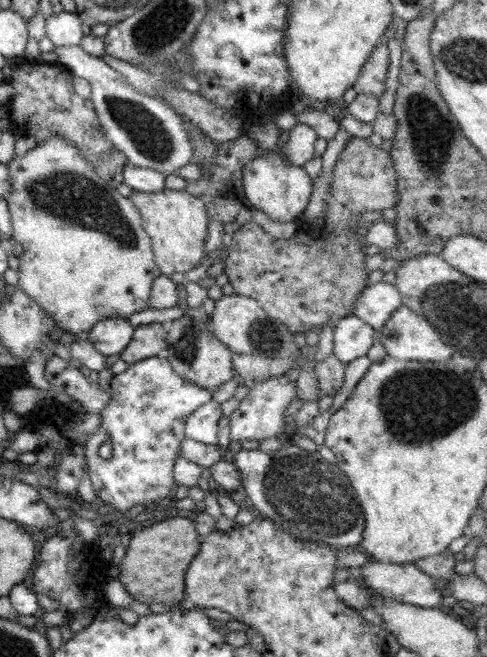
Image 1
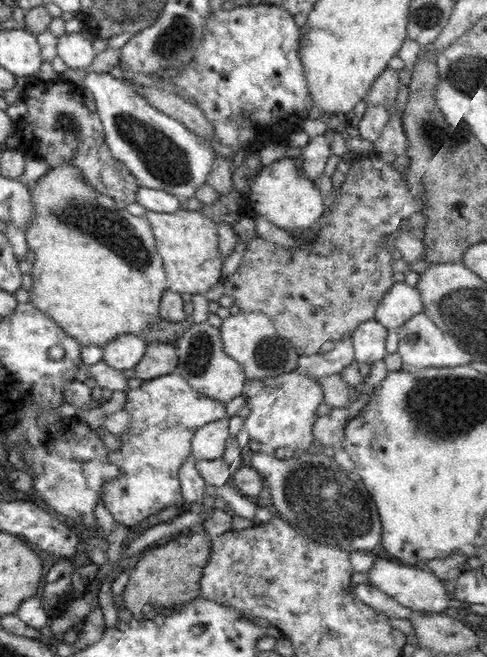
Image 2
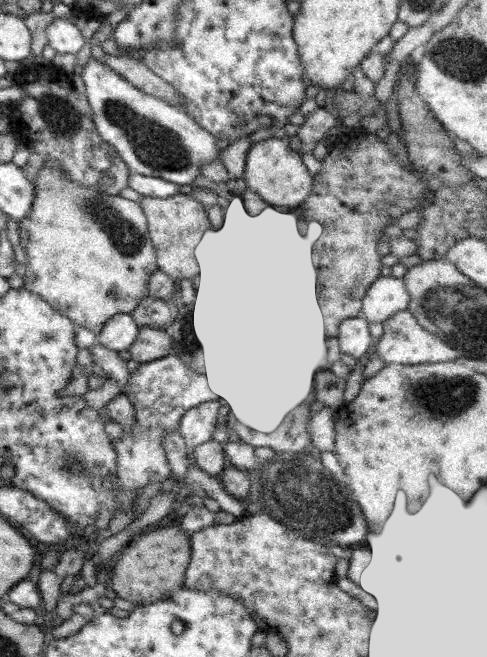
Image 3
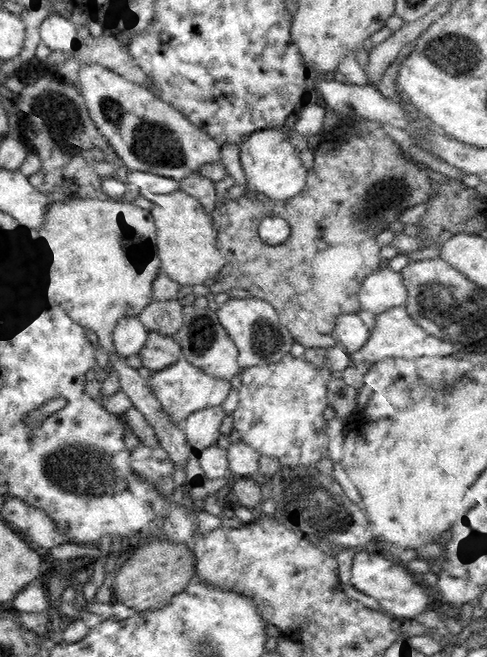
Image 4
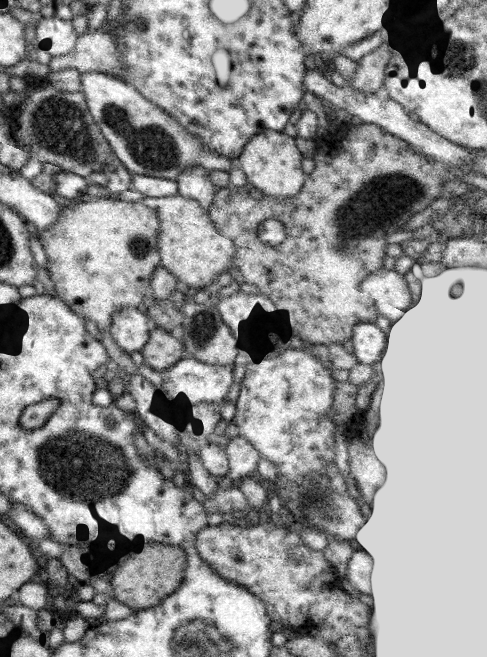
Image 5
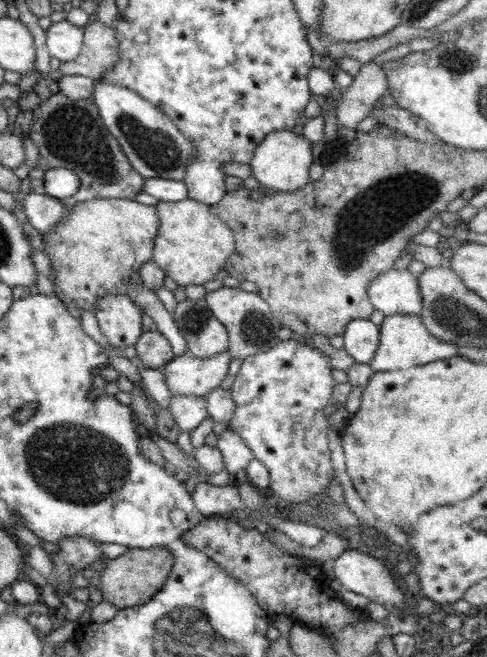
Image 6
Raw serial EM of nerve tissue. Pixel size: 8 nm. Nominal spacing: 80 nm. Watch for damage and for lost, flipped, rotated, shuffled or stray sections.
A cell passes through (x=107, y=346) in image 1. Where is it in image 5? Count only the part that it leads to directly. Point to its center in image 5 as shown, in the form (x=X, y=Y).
(x=129, y=327)

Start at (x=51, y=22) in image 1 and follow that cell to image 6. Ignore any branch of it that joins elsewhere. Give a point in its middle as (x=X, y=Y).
(x=64, y=41)

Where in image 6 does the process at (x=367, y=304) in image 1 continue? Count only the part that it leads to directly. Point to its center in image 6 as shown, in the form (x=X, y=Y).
(x=394, y=292)

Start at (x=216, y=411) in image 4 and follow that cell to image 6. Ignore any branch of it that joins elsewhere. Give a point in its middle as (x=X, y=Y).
(x=189, y=412)

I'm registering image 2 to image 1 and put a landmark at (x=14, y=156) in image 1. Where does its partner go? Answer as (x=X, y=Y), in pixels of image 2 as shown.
(x=24, y=173)

